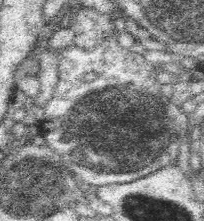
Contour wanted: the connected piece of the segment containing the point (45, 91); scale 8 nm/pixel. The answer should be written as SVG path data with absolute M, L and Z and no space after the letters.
M42 51L38 58L40 68L37 79L39 79L40 92L33 101L34 109L30 116L23 120L23 123L27 126L41 123L42 116L40 114L47 108L47 104L53 100L59 80L57 53L55 51Z

